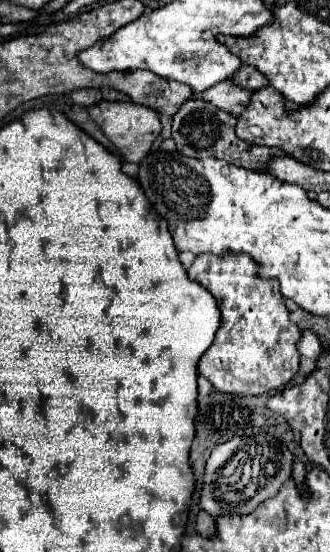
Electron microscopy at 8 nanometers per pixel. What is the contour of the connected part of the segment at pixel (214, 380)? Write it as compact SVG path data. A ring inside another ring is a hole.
M225 252L225 256L199 254L195 256L187 274L191 280L199 282L217 298L217 304L221 310L221 326L215 334L211 348L199 360L199 374L205 376L217 390L237 394L237 396L259 396L271 390L285 388L299 372L301 356L299 356L297 344L299 344L301 332L297 324L289 320L289 310L285 306L285 298L281 296L279 280L261 278L259 264L249 260L249 256L235 254L235 252Z

